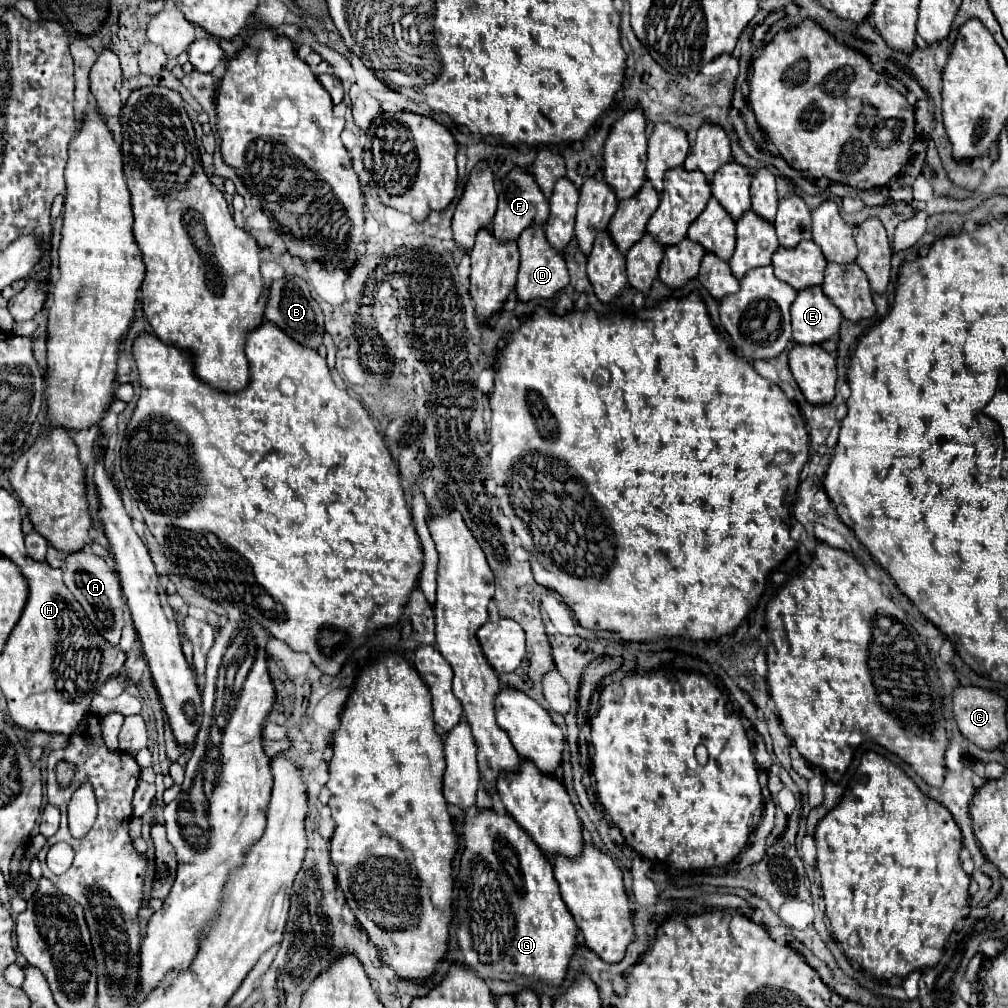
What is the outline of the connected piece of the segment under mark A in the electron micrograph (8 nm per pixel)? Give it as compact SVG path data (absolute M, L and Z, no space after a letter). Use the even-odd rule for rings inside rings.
M48 546L46 562L52 568L60 568L64 572L64 584L74 594L78 604L84 608L86 618L94 624L98 634L110 642L112 646L118 646L120 632L124 628L124 600L120 592L120 582L114 572L110 572L110 566L100 556L92 554L90 550L80 550L74 554L64 554L52 546Z

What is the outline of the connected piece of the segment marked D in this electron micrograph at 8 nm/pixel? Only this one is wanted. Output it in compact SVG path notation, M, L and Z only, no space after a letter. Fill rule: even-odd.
M530 226L522 236L518 238L518 250L520 250L520 270L518 270L518 282L516 282L516 296L520 302L530 302L534 298L550 300L558 290L568 286L568 270L566 262L560 252L554 252L548 240L544 238L544 228Z

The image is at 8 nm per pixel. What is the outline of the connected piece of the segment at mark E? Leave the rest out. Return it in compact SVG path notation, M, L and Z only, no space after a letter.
M820 286L798 292L792 304L792 330L796 344L822 344L840 328L840 312L824 298Z

